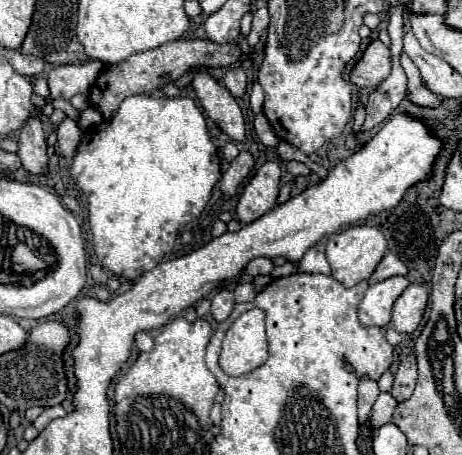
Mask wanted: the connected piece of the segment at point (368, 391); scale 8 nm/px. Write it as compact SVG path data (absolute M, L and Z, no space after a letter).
M364 378L362 384L358 386L358 422L360 424L366 424L368 414L374 406L378 394L380 394L380 390L378 390L378 384L374 380Z

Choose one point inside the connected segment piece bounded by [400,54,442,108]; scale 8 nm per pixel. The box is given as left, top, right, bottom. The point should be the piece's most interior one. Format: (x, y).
(418, 94)

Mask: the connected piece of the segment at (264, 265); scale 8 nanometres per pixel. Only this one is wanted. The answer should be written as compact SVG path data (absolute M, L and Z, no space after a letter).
M254 258L254 260L250 260L250 264L246 264L244 274L250 274L250 276L270 274L272 268L274 268L274 264L270 262L270 258Z

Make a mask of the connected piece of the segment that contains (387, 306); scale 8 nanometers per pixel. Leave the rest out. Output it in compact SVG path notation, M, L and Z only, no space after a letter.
M392 276L382 282L370 284L364 298L360 300L360 308L358 308L360 324L380 326L380 328L388 326L394 300L406 290L408 284L410 282L406 276Z

